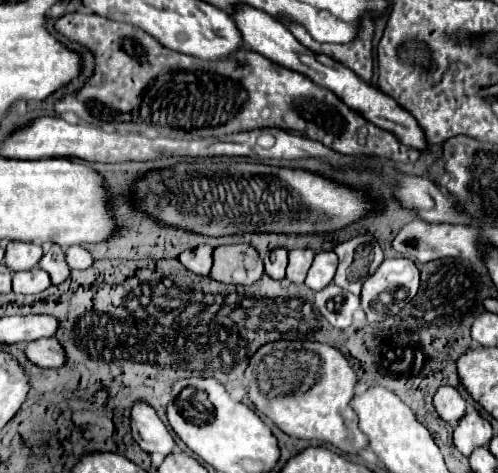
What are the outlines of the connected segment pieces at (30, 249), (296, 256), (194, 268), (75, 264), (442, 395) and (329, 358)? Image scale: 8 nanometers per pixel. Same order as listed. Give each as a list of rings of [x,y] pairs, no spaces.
[[[8,242],[6,246],[6,258],[4,264],[12,270],[30,270],[34,268],[42,258],[42,248],[32,242]]]
[[[296,248],[296,250],[290,250],[288,254],[288,268],[286,268],[286,278],[290,282],[304,282],[306,278],[306,272],[312,264],[312,258],[314,258],[314,250],[310,248]]]
[[[198,246],[194,250],[184,250],[178,260],[184,268],[188,268],[194,274],[206,276],[212,268],[212,246]]]
[[[70,246],[66,250],[66,262],[70,268],[78,268],[78,270],[84,270],[84,268],[90,268],[92,266],[92,256],[86,248],[82,246]]]
[[[442,386],[434,394],[434,406],[438,416],[448,424],[456,424],[466,412],[466,400],[454,386]]]
[[[286,340],[272,342],[268,346],[262,346],[250,358],[250,366],[246,368],[246,378],[250,380],[248,396],[254,402],[254,406],[288,436],[324,442],[342,450],[348,456],[358,456],[362,450],[368,448],[368,438],[360,430],[358,416],[350,406],[356,394],[354,386],[358,384],[358,376],[336,348],[320,342],[286,342]]]

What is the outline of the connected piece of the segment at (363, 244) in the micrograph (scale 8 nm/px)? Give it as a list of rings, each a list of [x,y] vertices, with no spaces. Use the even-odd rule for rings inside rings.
[[[362,234],[354,236],[334,248],[340,258],[334,282],[354,294],[360,294],[362,282],[380,266],[384,260],[382,248],[378,246],[374,236]]]

